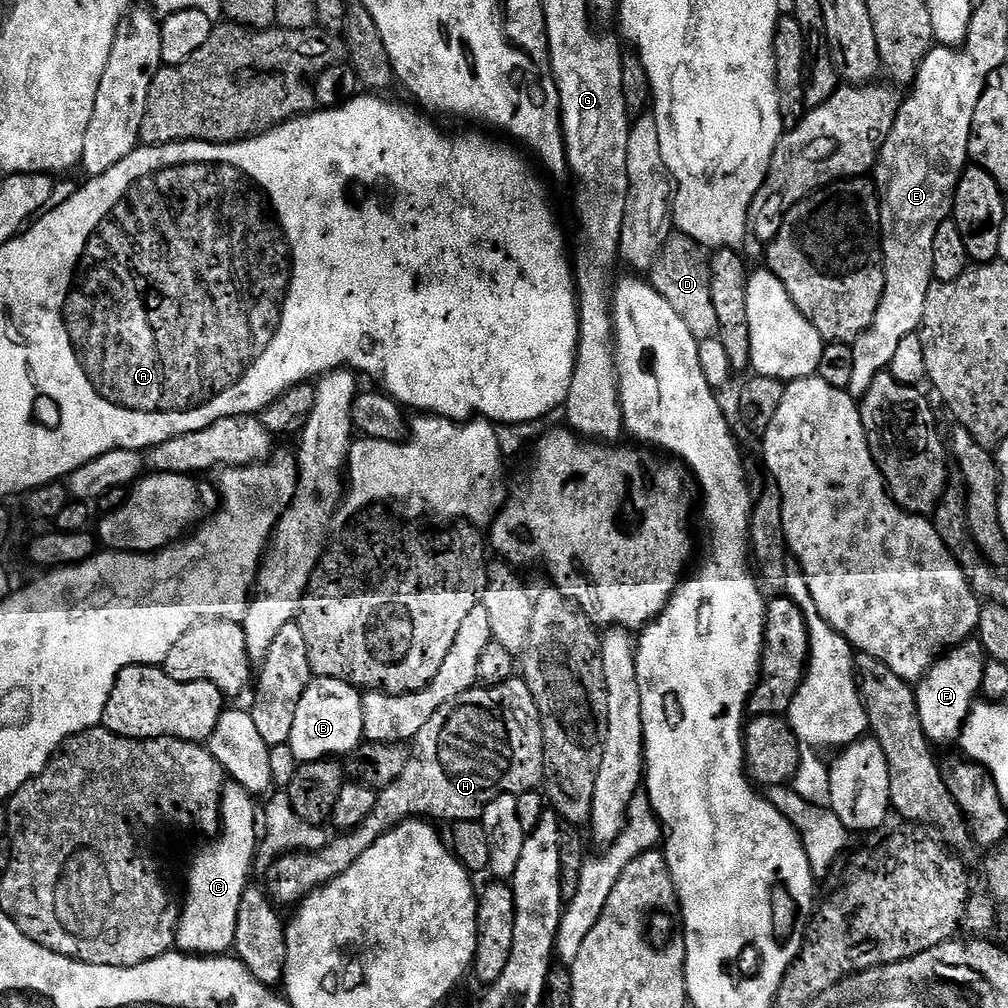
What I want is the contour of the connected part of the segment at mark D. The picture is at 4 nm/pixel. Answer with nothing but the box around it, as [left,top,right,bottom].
[650,234,720,340]

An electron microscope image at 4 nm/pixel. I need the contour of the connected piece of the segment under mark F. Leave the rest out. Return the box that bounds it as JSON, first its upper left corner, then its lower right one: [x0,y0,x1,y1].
[915,638,985,745]

